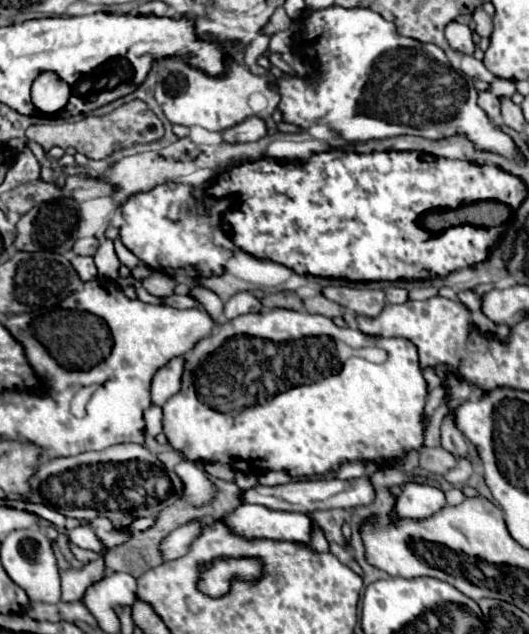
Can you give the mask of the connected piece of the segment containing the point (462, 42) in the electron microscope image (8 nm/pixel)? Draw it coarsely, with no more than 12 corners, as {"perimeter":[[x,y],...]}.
{"perimeter":[[450,23],[446,39],[452,49],[472,55],[476,43],[468,25]]}

